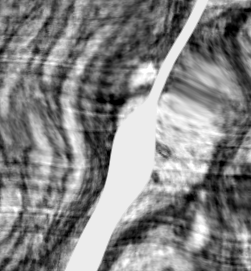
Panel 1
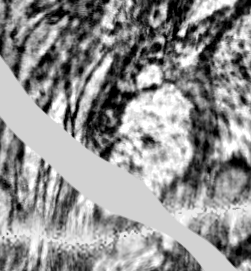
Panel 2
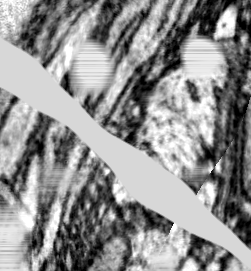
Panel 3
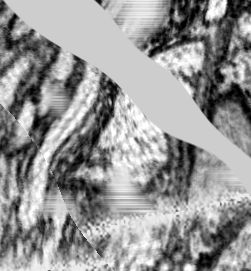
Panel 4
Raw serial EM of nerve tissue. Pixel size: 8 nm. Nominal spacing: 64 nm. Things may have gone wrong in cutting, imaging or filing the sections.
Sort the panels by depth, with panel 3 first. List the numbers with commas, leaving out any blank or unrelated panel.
3, 4, 1, 2

